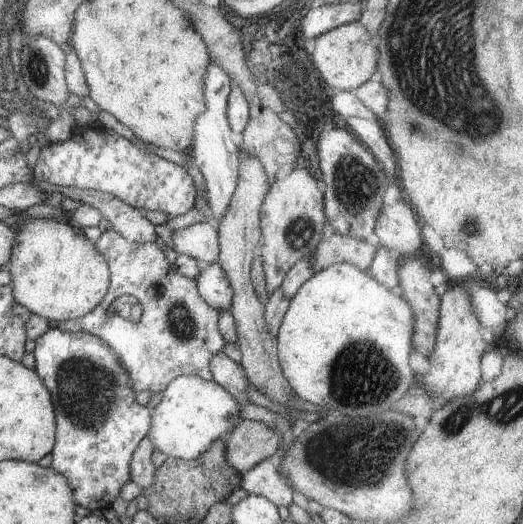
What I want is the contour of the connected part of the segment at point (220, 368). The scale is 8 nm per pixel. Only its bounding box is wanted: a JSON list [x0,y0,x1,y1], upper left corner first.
[210,352,250,407]

